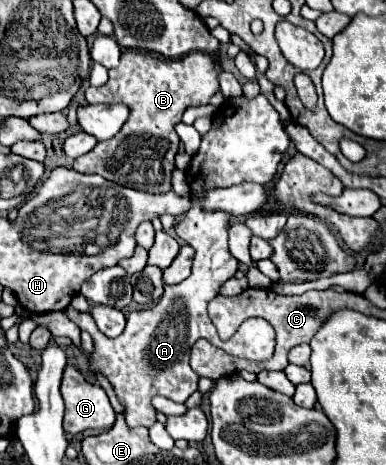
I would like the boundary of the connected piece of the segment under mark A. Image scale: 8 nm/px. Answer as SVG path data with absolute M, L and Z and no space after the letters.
M195 203L187 215L183 215L183 219L175 225L175 233L195 249L191 277L179 285L165 285L165 293L155 307L131 311L127 315L125 331L119 337L105 337L89 313L67 309L67 315L81 329L91 333L95 341L91 369L101 371L115 387L119 401L125 405L125 419L129 427L151 427L155 423L155 411L151 405L155 395L169 397L175 403L185 403L187 397L197 391L199 375L189 367L189 353L197 339L207 339L225 353L249 361L265 361L273 355L275 331L263 319L253 317L245 320L229 341L221 341L215 325L207 315L207 303L219 293L227 279L235 277L239 269L239 261L227 249L227 231L231 227L231 219L231 213L221 209L209 211L199 203Z

